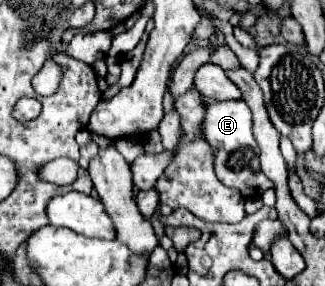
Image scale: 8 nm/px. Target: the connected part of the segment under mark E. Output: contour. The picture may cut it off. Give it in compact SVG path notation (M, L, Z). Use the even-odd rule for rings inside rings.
M203 100L205 118L201 124L201 138L211 146L215 158L217 178L231 188L237 188L245 198L261 196L263 190L273 188L271 180L261 172L259 166L259 146L251 134L251 110L243 100L209 102ZM263 188L263 190L261 190Z

